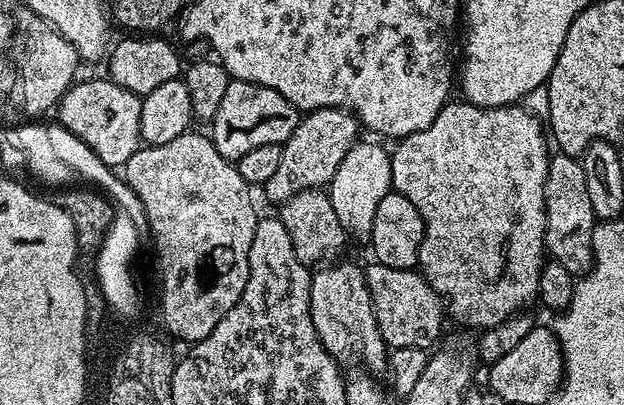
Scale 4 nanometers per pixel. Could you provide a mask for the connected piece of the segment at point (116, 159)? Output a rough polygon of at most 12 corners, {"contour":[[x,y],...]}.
{"contour":[[76,81],[57,122],[109,167],[141,149],[142,97]]}

